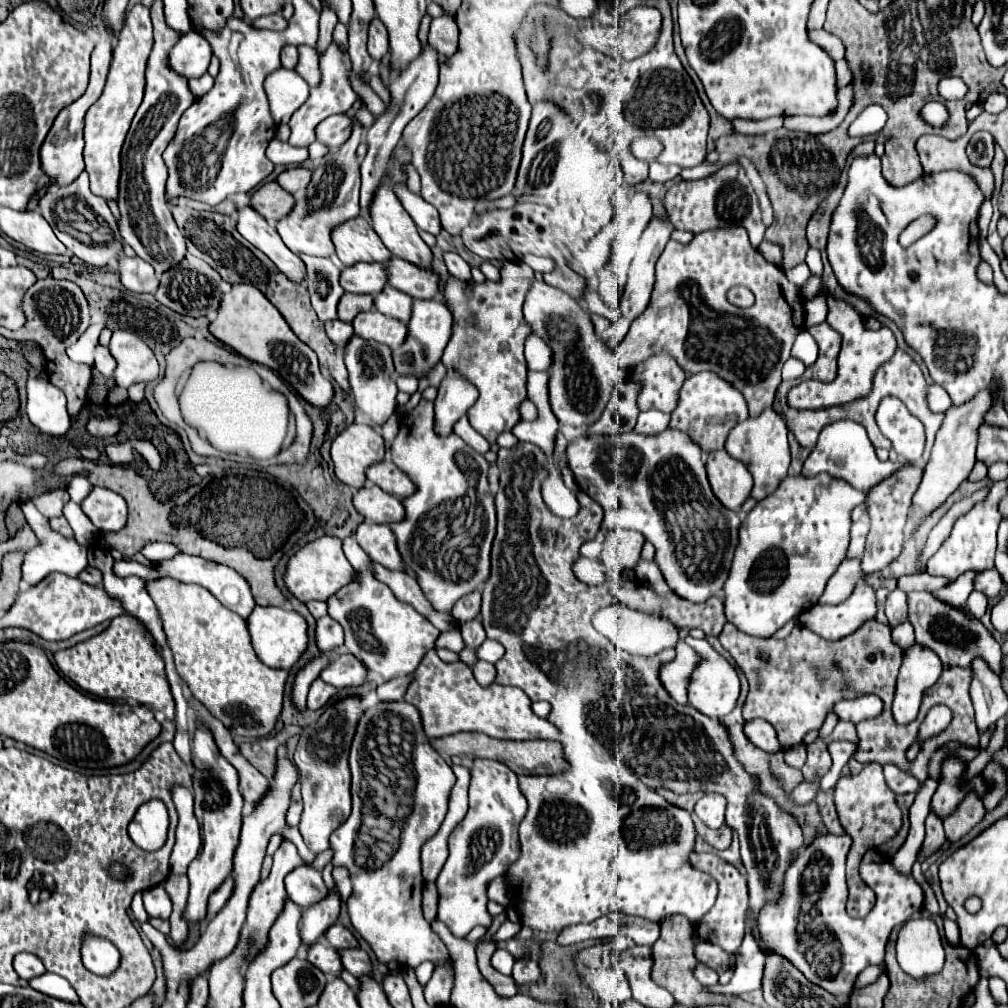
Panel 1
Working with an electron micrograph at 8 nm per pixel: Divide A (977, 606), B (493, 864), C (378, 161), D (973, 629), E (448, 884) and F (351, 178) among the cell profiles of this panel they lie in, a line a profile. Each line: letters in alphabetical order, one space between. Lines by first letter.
A
B E
C
D
F

